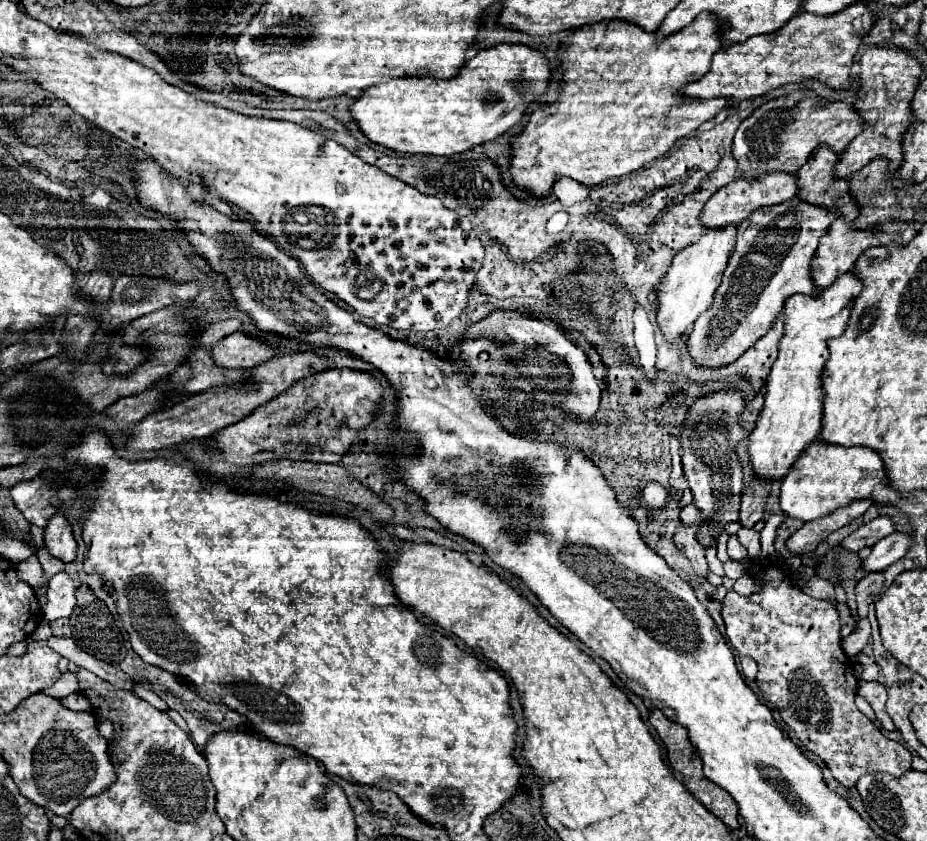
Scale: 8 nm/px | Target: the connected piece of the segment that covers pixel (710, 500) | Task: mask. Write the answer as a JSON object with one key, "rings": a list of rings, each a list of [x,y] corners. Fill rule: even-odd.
{"rings":[[[718,392],[708,398],[696,400],[682,426],[682,466],[688,480],[688,488],[694,496],[694,504],[700,512],[702,524],[718,524],[724,528],[730,522],[738,522],[740,496],[742,496],[742,466],[734,452],[736,444],[744,438],[744,430],[738,420],[746,408],[746,400],[740,392]]]}

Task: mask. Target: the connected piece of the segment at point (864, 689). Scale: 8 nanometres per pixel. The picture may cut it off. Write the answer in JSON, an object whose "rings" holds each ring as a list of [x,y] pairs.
{"rings":[[[862,680],[860,682],[860,688],[858,688],[858,694],[868,700],[868,704],[872,706],[872,710],[876,712],[876,718],[882,722],[884,730],[888,730],[888,732],[896,730],[892,718],[884,710],[884,704],[886,704],[886,688],[882,684],[878,684],[878,682],[864,682]]]}

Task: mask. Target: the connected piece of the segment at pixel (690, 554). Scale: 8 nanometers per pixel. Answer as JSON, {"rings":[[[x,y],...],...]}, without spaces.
{"rings":[[[680,524],[678,526],[678,532],[674,536],[674,544],[690,560],[692,568],[696,570],[696,574],[700,578],[706,578],[708,576],[708,564],[706,564],[706,558],[704,558],[704,548],[698,546],[696,530],[698,530],[698,526],[684,526],[684,524]]]}

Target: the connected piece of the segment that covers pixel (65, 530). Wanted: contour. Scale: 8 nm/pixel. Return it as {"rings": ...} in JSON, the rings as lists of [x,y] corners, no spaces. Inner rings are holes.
{"rings":[[[56,514],[44,528],[44,548],[62,562],[76,560],[76,542],[64,514]]]}

